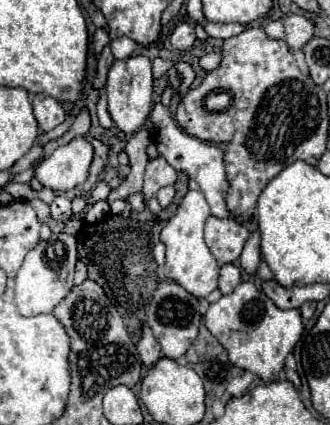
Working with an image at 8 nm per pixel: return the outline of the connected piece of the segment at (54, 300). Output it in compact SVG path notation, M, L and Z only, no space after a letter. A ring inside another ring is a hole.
M64 232L52 234L46 242L40 242L32 248L22 268L16 276L16 306L22 316L36 316L42 312L52 312L54 306L66 298L72 290L72 276L76 266L76 238Z

